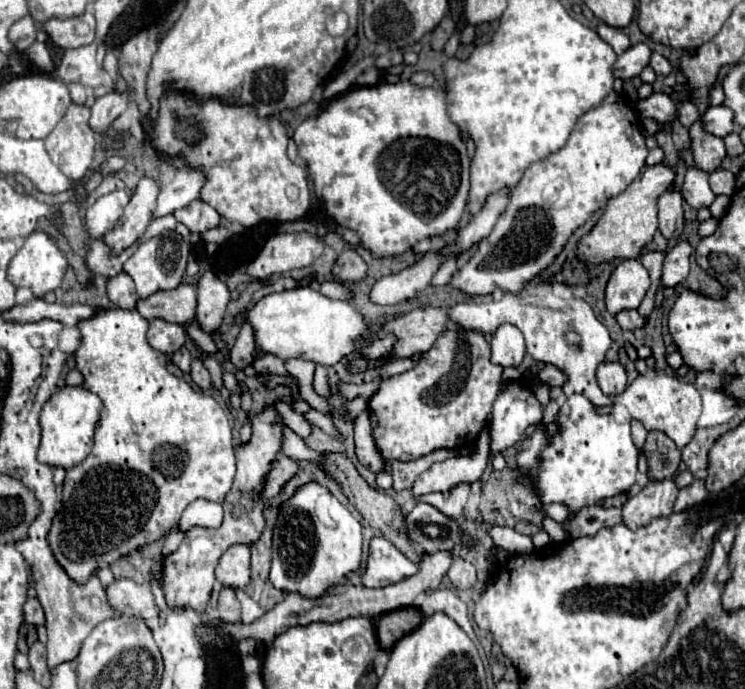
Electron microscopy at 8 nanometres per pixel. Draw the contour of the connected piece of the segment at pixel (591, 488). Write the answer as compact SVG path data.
M570 395L558 409L558 431L548 433L540 423L532 435L520 441L516 455L518 483L532 489L544 503L564 503L570 511L580 511L600 499L626 493L636 481L638 449L630 435L630 423L616 421L614 415L600 415L584 395Z

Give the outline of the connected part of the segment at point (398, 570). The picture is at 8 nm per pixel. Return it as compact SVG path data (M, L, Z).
M384 537L370 541L370 555L364 573L350 575L350 583L364 587L386 587L398 583L418 571L418 565L398 553L398 549Z

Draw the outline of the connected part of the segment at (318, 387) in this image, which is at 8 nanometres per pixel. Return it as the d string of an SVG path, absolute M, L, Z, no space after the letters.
M320 365L316 369L316 377L314 377L314 391L322 397L328 397L330 395L330 389L328 389L328 379L326 379L326 369Z

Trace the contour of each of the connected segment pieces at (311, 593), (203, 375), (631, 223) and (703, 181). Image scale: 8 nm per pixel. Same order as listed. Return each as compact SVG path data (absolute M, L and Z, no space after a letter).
M310 481L280 505L272 537L272 571L270 571L270 581L276 589L296 591L312 599L320 597L332 585L344 585L348 581L348 573L360 567L360 559L362 559L362 525L348 511L348 507L340 503L326 487L318 485L316 481Z
M192 359L192 369L190 369L190 377L192 381L202 387L202 389L208 389L212 385L212 379L210 379L210 373L208 369L204 367L202 359Z
M666 165L642 167L638 177L616 197L608 199L604 213L600 215L598 223L586 233L576 245L576 257L584 263L606 263L612 259L626 259L626 257L640 257L644 245L648 245L658 229L658 211L656 201L658 197L674 183L674 171Z
M696 167L686 169L684 183L682 183L682 195L684 195L686 203L694 209L710 207L712 201L716 199L716 195L712 193L712 189L708 185L708 173L704 173L702 169L696 169Z

